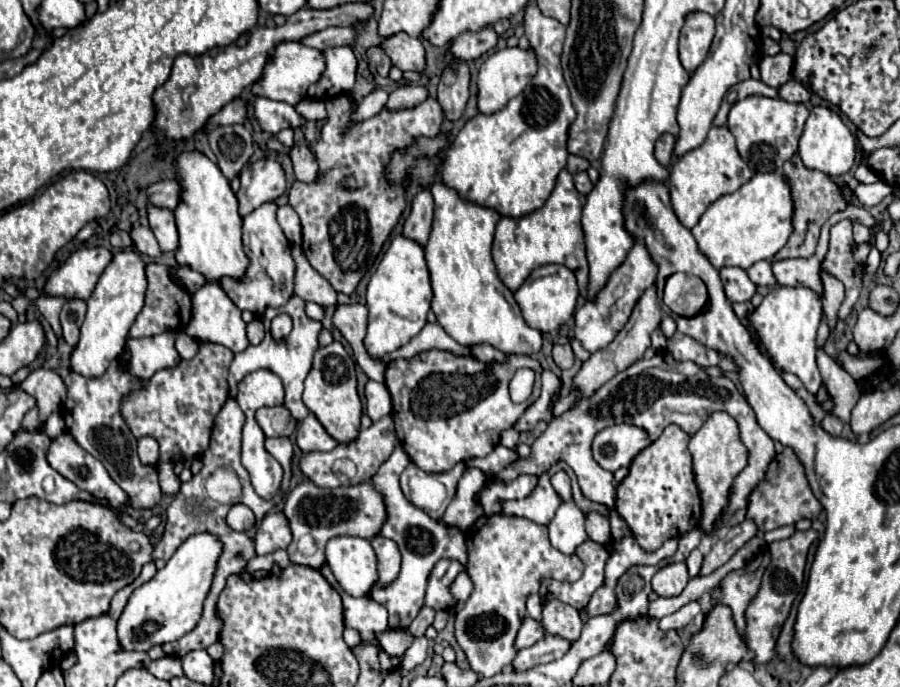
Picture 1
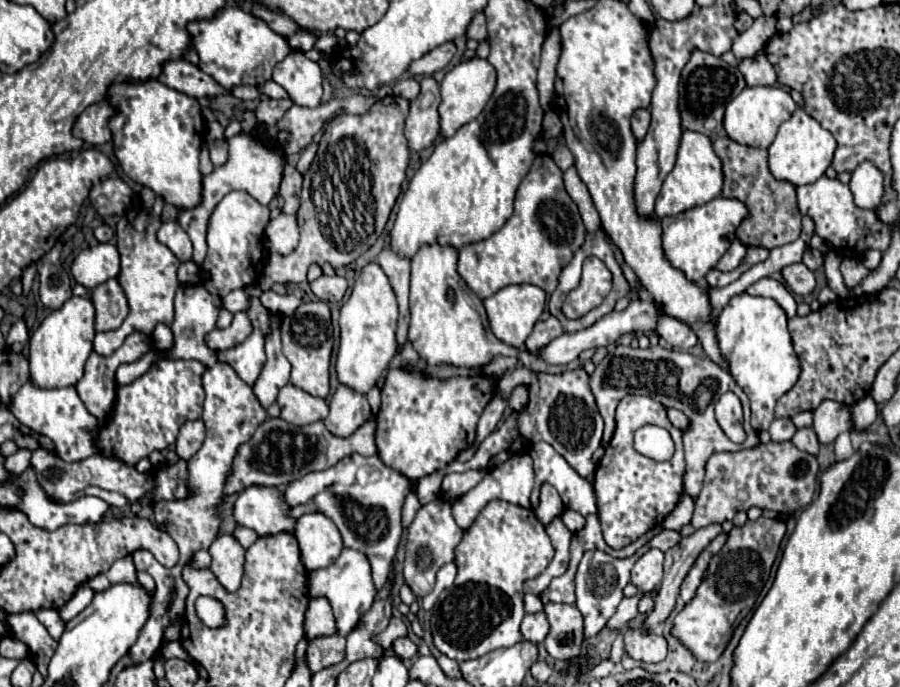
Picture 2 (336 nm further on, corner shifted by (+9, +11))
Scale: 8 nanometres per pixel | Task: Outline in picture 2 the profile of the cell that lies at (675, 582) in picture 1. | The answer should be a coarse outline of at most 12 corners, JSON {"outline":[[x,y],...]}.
{"outline":[[646,551],[632,569],[640,593],[662,581],[664,553]]}

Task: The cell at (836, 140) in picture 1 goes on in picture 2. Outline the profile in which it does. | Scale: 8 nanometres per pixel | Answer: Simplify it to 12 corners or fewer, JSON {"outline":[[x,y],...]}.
{"outline":[[802,107],[768,147],[770,173],[796,187],[824,175],[836,141]]}

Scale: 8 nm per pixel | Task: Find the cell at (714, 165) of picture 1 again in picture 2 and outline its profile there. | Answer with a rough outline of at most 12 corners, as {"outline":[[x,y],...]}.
{"outline":[[684,131],[656,217],[704,205],[722,191],[712,141]]}

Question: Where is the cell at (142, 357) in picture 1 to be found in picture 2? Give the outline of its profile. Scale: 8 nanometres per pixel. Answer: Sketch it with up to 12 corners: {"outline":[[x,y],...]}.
{"outline":[[142,187],[116,225],[130,311],[96,333],[114,353],[134,331],[174,319],[180,261],[156,239],[156,193]]}

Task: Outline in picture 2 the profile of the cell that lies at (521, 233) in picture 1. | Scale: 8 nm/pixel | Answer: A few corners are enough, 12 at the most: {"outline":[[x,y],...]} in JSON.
{"outline":[[550,155],[512,217],[458,251],[480,299],[516,283],[550,295],[586,229]]}

